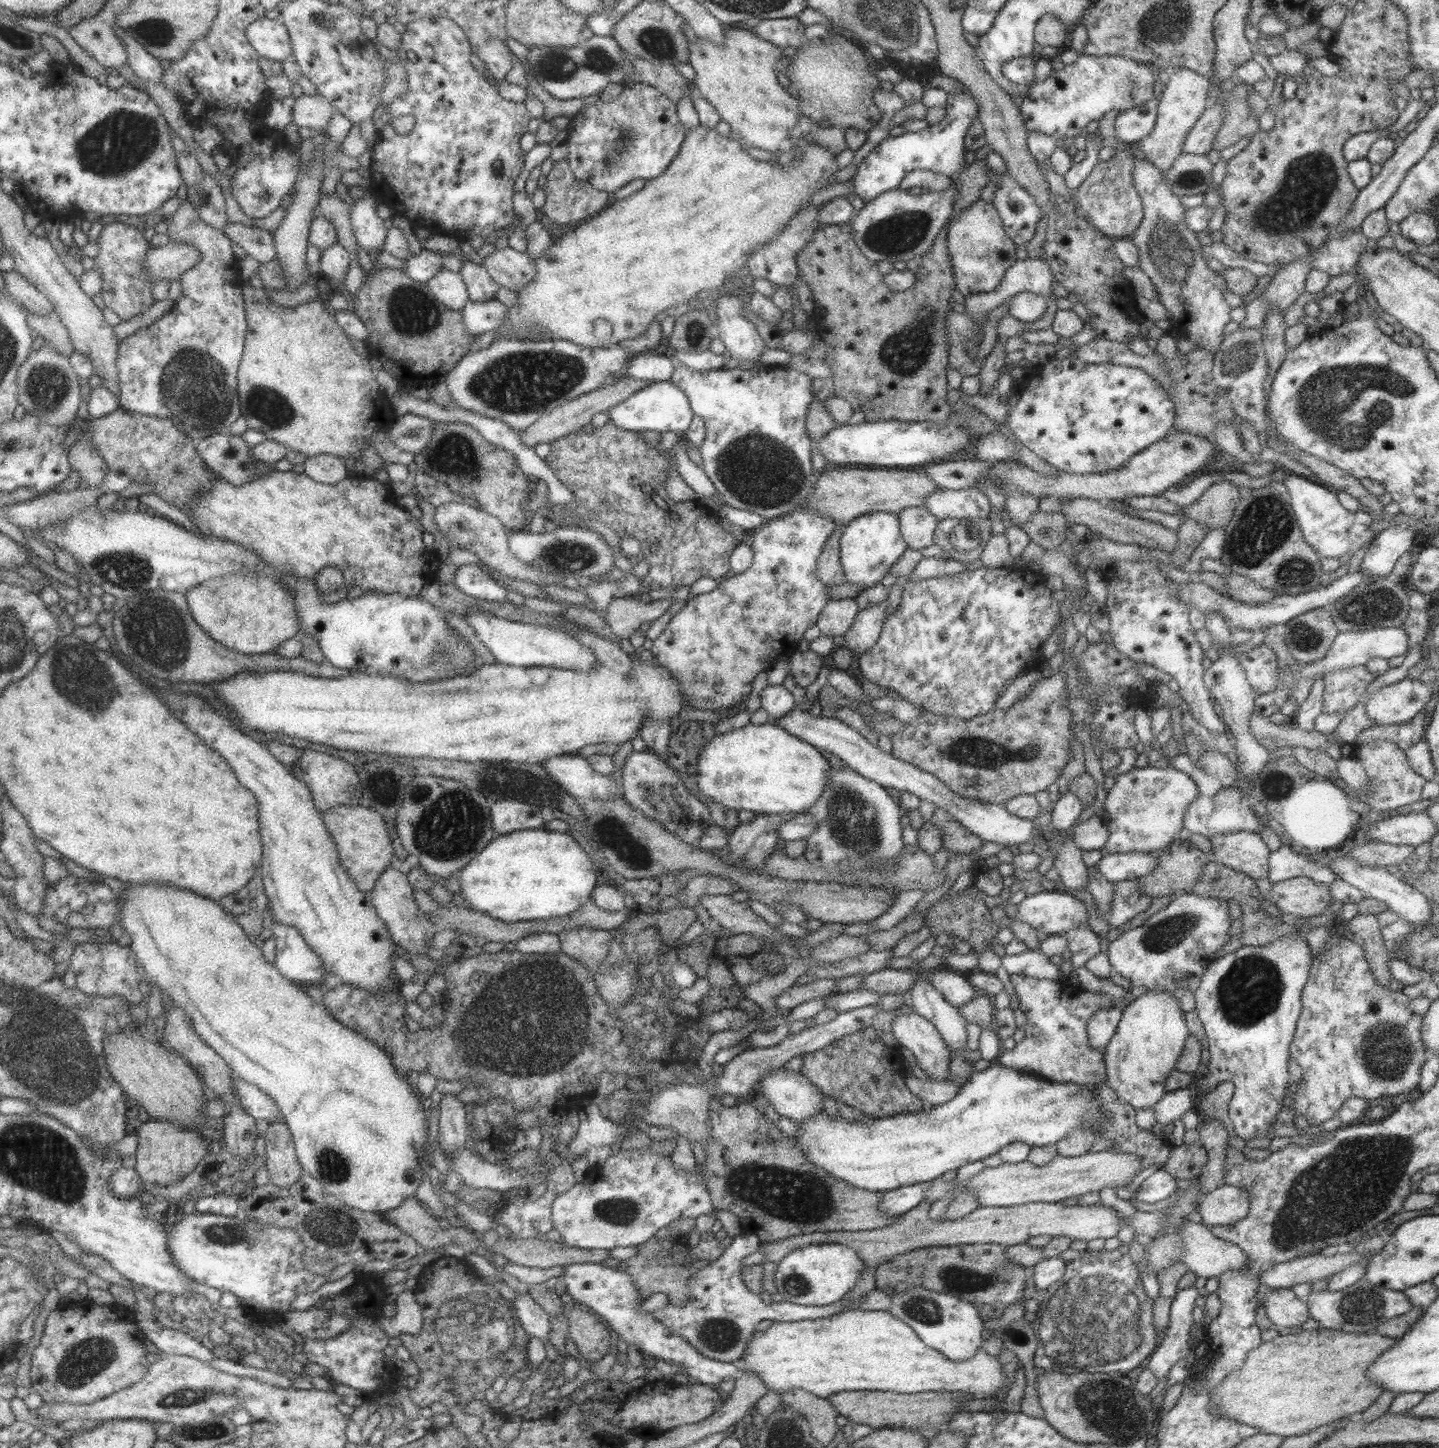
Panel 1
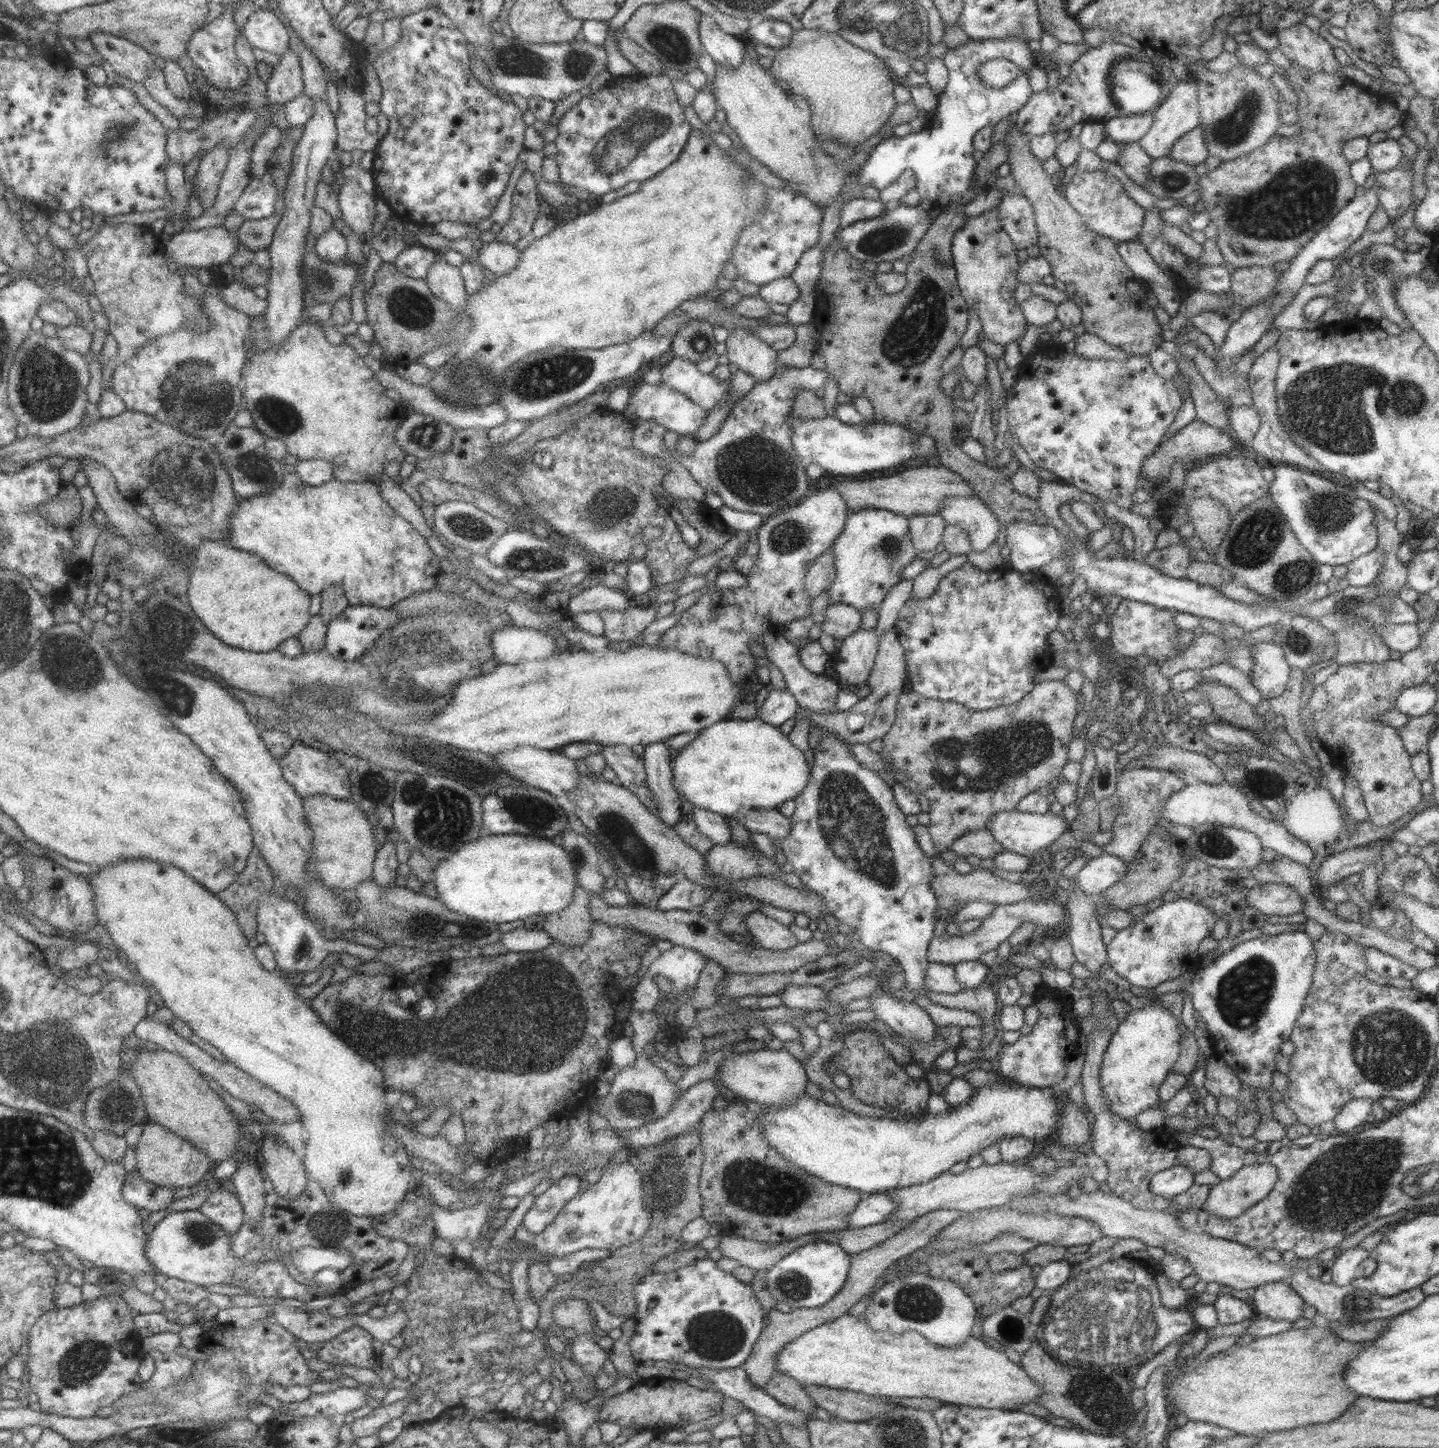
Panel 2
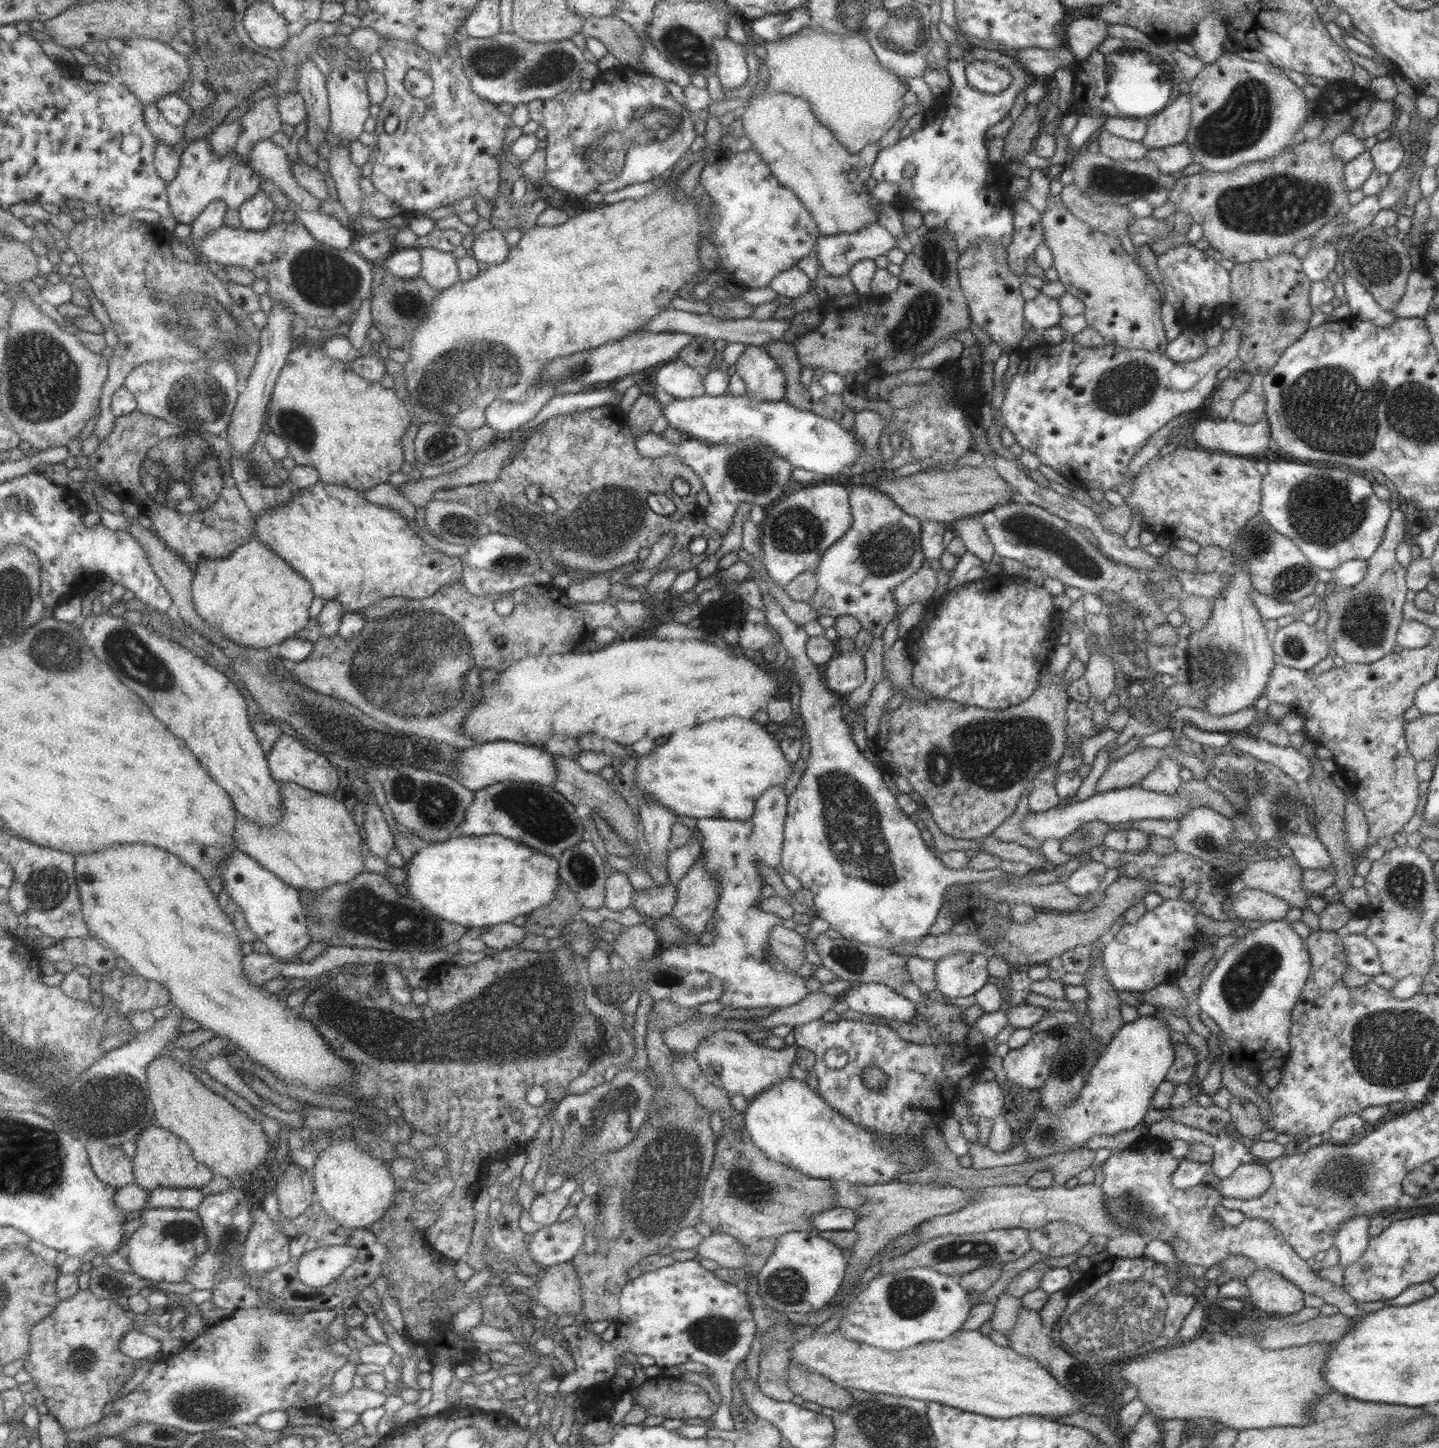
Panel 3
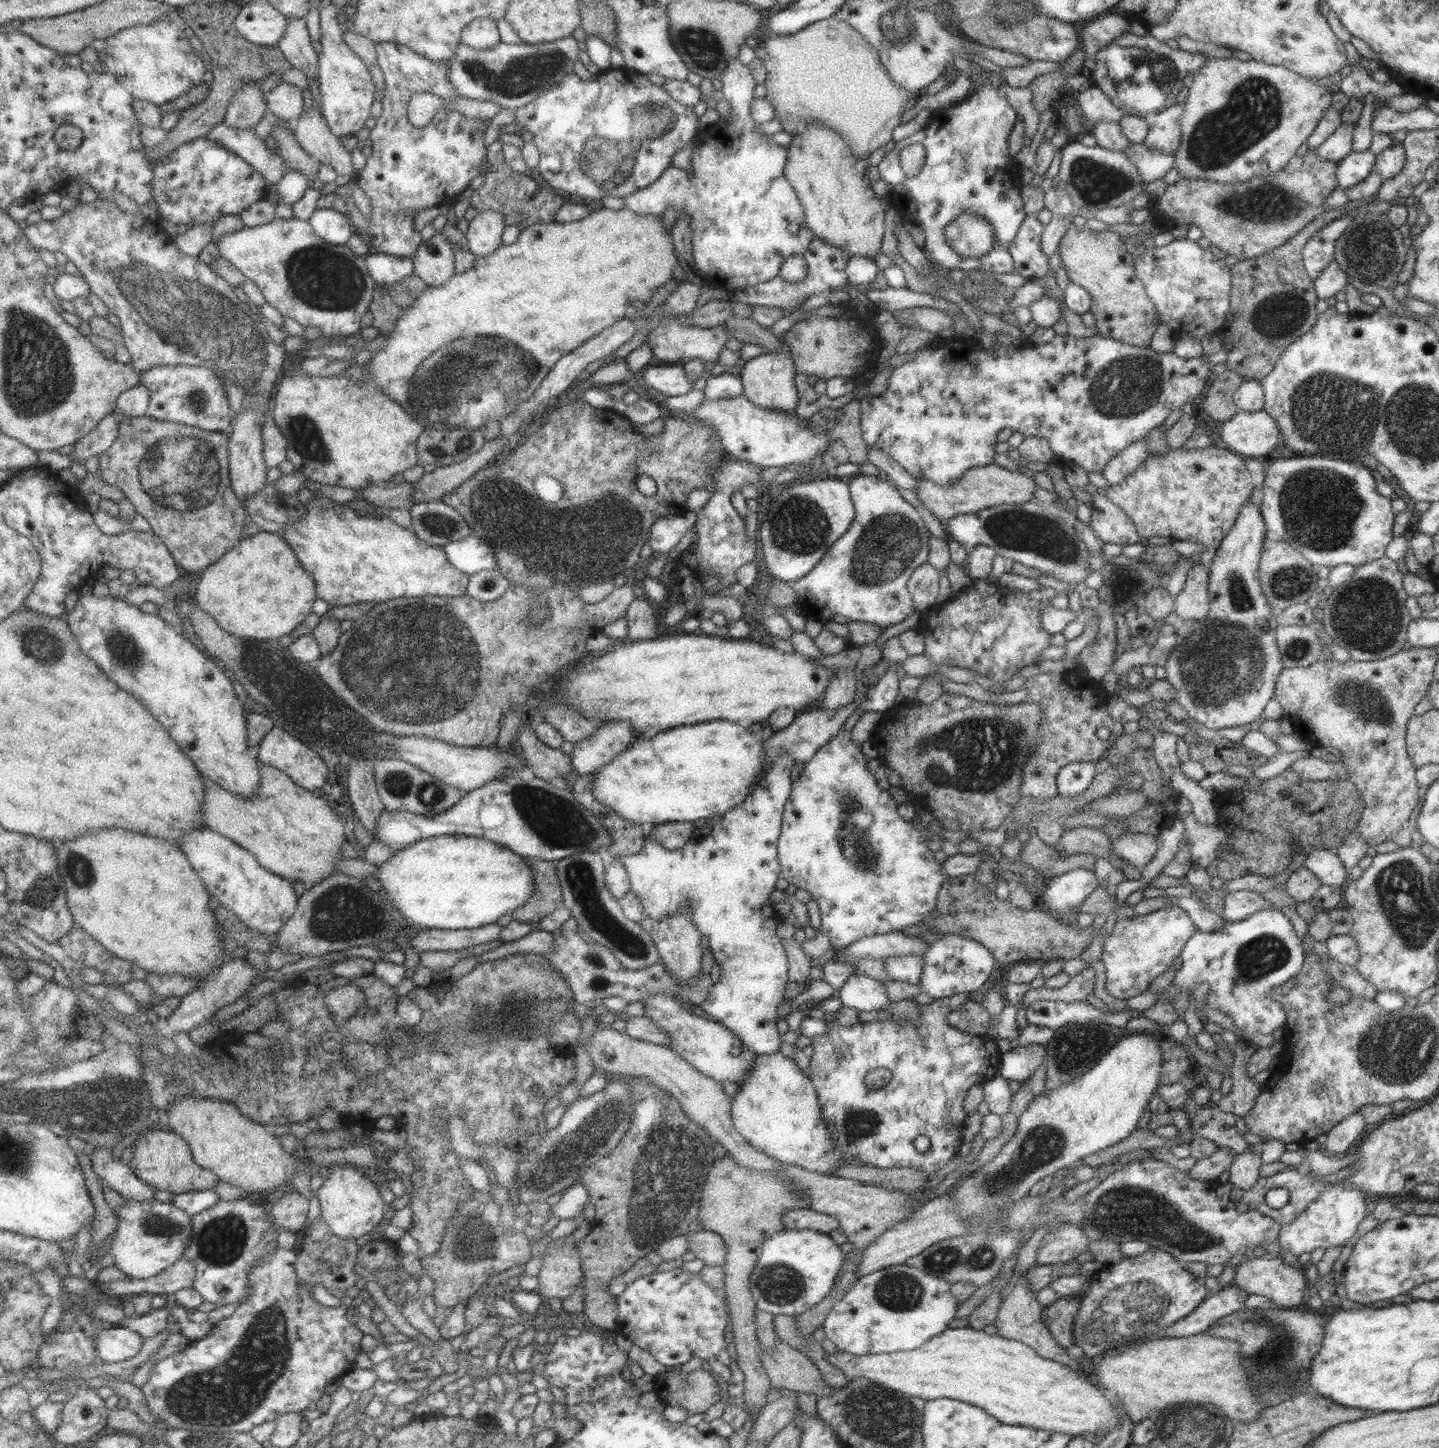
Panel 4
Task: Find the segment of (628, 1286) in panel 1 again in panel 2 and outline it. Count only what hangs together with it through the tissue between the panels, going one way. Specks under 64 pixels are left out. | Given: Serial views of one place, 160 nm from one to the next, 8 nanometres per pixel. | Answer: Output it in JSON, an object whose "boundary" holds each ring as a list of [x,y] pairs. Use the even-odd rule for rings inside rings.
{"boundary":[[[741,1367],[721,1370],[695,1368],[695,1370],[699,1371],[699,1374],[703,1374],[708,1383],[711,1381],[714,1390],[741,1403],[753,1414],[766,1417],[775,1424],[783,1422],[795,1427],[806,1426],[807,1421],[805,1421],[803,1413],[799,1413],[795,1409],[787,1409],[759,1387],[751,1385]]]}

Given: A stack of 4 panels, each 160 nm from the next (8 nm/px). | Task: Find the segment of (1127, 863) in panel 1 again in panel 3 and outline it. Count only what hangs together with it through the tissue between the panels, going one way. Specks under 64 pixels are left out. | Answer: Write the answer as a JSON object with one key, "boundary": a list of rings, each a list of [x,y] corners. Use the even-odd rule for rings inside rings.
{"boundary":[[[1091,861],[1088,864],[1082,864],[1064,882],[1065,888],[1071,894],[1082,898],[1093,897],[1106,870],[1105,864],[1101,862]]]}

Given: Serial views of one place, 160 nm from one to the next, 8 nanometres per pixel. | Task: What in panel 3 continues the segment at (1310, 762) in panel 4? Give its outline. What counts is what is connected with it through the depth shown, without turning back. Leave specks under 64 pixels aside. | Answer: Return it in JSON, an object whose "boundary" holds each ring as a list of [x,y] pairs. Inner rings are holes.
{"boundary":[[[1234,733],[1228,744],[1239,752],[1252,754],[1257,760],[1280,768],[1296,783],[1307,780],[1310,775],[1308,759],[1292,746],[1277,746],[1257,737],[1253,740],[1253,737],[1237,733]]]}

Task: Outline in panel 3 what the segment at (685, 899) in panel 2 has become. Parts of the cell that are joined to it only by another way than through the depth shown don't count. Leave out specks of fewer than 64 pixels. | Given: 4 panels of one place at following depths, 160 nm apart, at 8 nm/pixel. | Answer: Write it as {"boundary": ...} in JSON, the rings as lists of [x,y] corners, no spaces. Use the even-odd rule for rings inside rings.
{"boundary":[[[656,886],[635,891],[630,907],[641,916],[658,920],[669,915],[675,905],[675,886]]]}

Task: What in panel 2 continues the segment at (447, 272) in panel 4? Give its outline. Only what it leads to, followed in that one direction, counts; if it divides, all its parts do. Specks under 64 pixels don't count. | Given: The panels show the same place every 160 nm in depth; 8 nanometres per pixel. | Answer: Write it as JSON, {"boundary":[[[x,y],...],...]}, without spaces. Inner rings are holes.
{"boundary":[[[437,258],[429,267],[428,274],[424,276],[431,294],[439,300],[446,302],[449,308],[459,313],[468,299],[464,289],[464,282],[459,269],[449,265],[444,259]]]}

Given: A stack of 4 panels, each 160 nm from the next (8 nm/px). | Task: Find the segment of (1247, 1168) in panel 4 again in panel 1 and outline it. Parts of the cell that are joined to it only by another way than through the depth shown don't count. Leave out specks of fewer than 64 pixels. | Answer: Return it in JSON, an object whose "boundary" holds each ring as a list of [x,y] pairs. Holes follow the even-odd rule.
{"boundary":[[[1223,1184],[1208,1192],[1198,1204],[1196,1218],[1208,1229],[1241,1220],[1248,1211],[1248,1194],[1242,1188]]]}

